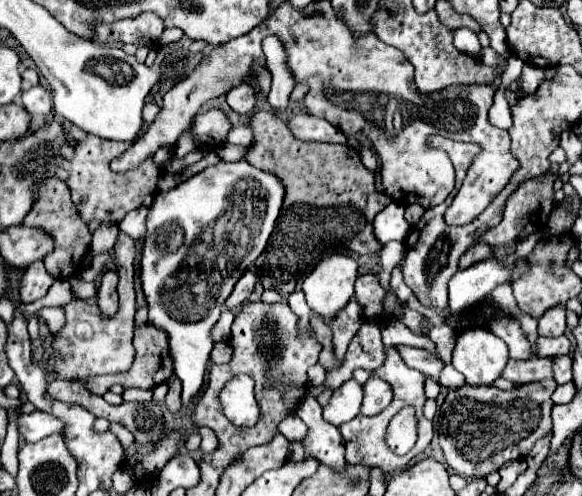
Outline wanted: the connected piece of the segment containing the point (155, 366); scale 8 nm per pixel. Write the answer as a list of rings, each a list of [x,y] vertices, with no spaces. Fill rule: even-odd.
[[[147,323],[147,325],[139,325],[135,329],[135,347],[137,347],[137,355],[133,361],[133,367],[125,373],[113,373],[113,375],[101,375],[101,377],[87,377],[85,381],[81,381],[81,385],[85,385],[91,393],[97,395],[105,395],[107,389],[113,383],[119,383],[123,387],[139,387],[139,389],[153,389],[155,385],[163,383],[165,379],[169,379],[173,375],[173,359],[169,355],[169,337],[163,329]],[[163,361],[167,361],[167,373],[165,373],[165,365]]]

